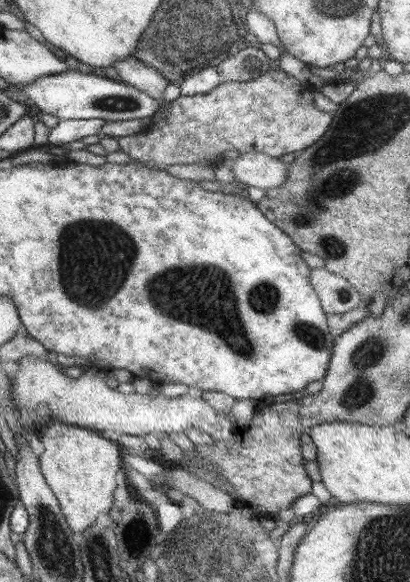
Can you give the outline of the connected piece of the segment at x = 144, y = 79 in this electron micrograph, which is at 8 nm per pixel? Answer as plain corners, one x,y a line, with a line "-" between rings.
132,57
123,59
119,63
113,63
111,68
117,70
120,82
144,92
158,102
160,107
155,112
155,118
153,119
162,119
166,115
164,106
167,103
163,102
161,95
165,90
165,86
167,86
168,80
163,78
159,72

